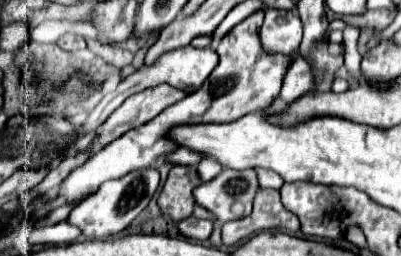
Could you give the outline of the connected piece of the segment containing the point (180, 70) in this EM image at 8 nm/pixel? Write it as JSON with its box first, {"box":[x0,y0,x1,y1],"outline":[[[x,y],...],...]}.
{"box":[80,46,220,134],"outline":[[[184,46],[184,48],[178,48],[178,50],[172,50],[168,54],[164,54],[164,58],[160,58],[154,66],[144,66],[140,70],[136,70],[134,74],[130,74],[128,78],[124,78],[118,88],[110,94],[106,94],[100,104],[92,110],[92,114],[88,116],[88,120],[80,126],[80,132],[86,134],[86,132],[92,132],[96,130],[100,124],[106,122],[106,118],[130,96],[130,94],[136,94],[136,92],[142,92],[144,88],[150,88],[150,86],[158,86],[162,82],[170,84],[170,86],[176,86],[180,90],[184,90],[186,94],[190,94],[192,90],[198,90],[206,78],[210,76],[210,72],[214,70],[214,66],[220,62],[218,54],[212,50],[212,48],[194,48],[194,46]]]}

